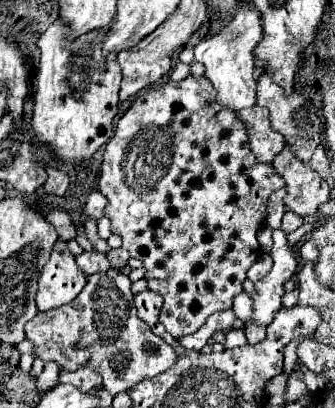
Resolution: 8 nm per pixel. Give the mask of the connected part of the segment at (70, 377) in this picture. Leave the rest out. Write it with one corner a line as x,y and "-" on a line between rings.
81,366
75,372
61,370
59,382
69,382
81,390
89,390
93,386
101,386
101,374
97,374
97,370
93,370
91,366

